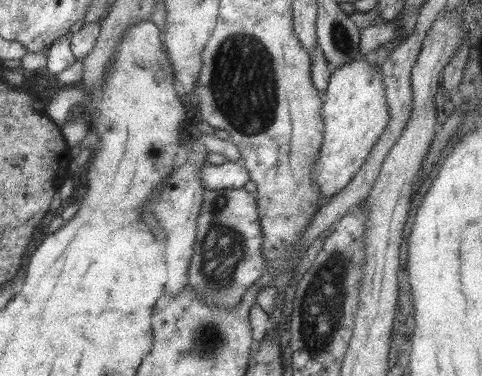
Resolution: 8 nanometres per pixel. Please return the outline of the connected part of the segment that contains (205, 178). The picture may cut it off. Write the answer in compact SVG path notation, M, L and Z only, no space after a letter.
M228 161L220 165L206 163L200 170L200 178L206 189L242 188L251 176L242 161Z

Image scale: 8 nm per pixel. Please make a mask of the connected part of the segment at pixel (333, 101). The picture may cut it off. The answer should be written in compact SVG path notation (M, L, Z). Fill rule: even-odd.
M372 58L352 60L336 68L323 98L324 143L320 147L312 180L318 184L322 205L352 180L390 120L382 66Z

